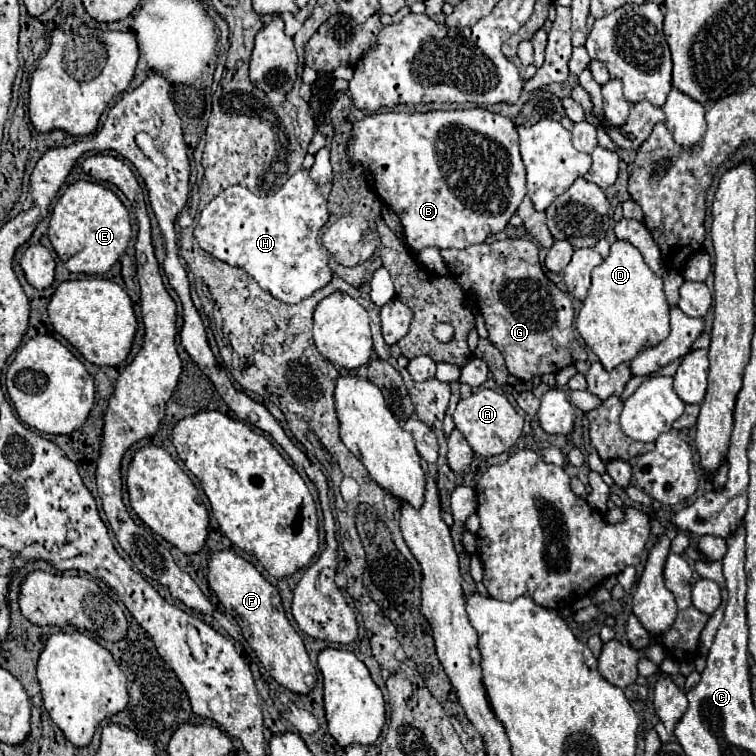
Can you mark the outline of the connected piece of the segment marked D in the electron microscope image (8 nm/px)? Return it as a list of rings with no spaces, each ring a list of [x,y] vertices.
[[[616,239],[610,247],[610,255],[592,271],[592,285],[578,313],[576,329],[598,355],[604,369],[610,371],[624,361],[632,361],[642,349],[654,347],[668,337],[668,309],[662,279],[644,263],[632,243]]]

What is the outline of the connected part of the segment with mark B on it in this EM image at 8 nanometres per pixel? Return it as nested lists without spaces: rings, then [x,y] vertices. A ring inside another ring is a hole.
[[[480,107],[430,113],[372,113],[354,123],[348,157],[352,163],[362,163],[372,191],[384,205],[396,211],[404,225],[408,249],[414,255],[424,247],[464,249],[482,243],[488,235],[508,225],[526,195],[526,169],[518,151],[516,125],[500,113],[490,113]]]

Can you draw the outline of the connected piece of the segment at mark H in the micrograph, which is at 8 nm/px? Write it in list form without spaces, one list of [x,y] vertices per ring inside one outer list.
[[[300,169],[274,195],[258,197],[240,185],[224,189],[204,207],[194,237],[206,253],[238,265],[276,299],[300,303],[332,281],[328,253],[320,245],[320,229],[329,217],[318,185],[306,169]]]

